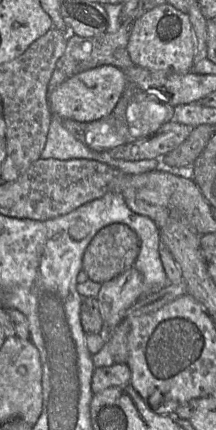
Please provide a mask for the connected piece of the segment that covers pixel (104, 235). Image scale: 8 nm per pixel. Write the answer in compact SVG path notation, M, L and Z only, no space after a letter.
M112 223L100 229L87 246L82 270L88 278L104 283L134 266L140 239L128 225Z

